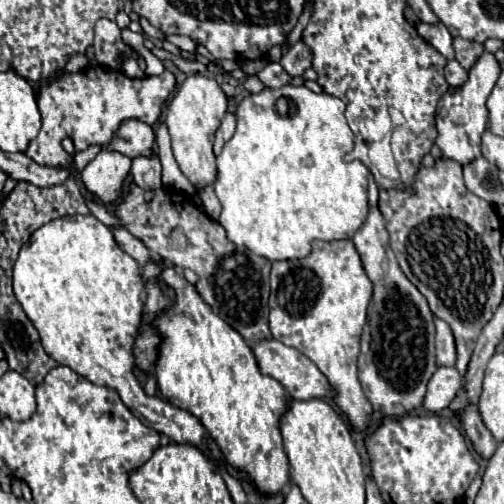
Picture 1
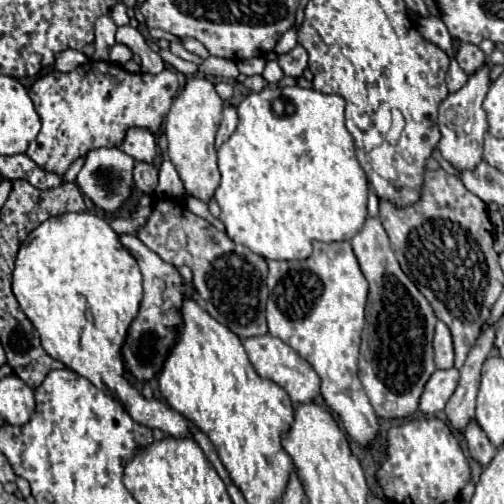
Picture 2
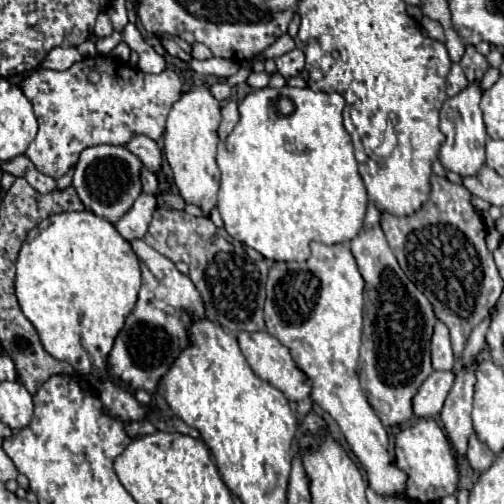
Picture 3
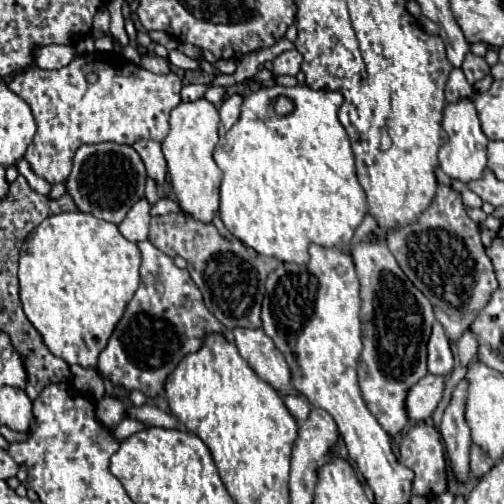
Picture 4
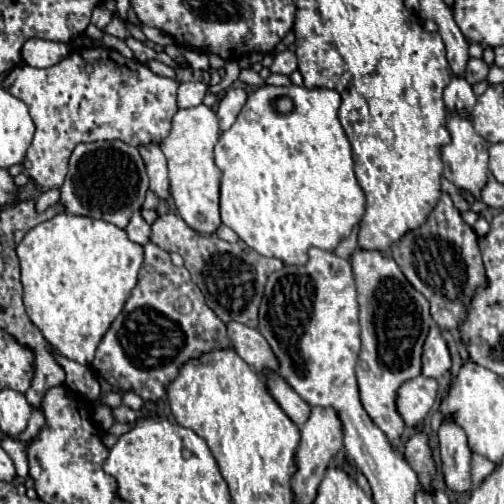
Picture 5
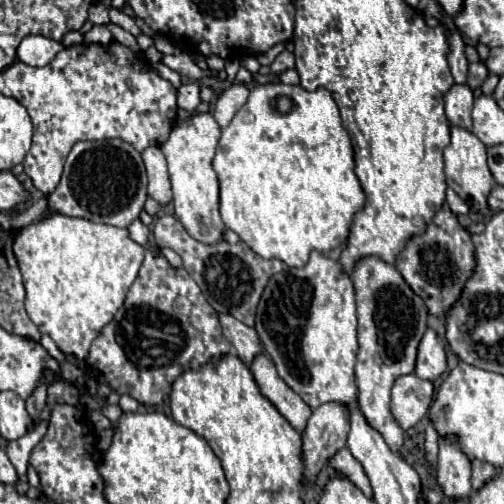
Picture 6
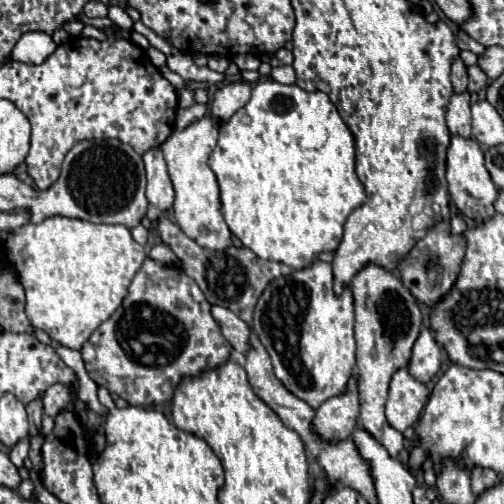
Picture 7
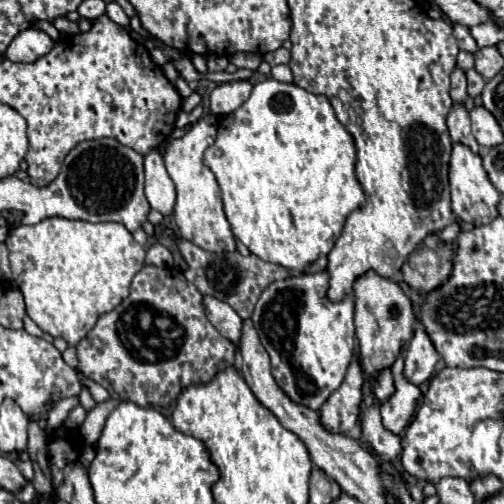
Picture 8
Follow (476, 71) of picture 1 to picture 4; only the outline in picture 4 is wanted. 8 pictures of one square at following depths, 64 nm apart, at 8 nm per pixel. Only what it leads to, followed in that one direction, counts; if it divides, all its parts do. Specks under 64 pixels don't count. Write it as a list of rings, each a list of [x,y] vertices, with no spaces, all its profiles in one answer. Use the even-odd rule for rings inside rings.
[[[464,98],[458,104],[448,104],[446,110],[444,110],[442,128],[448,132],[450,140],[448,140],[448,146],[442,146],[440,152],[438,152],[440,168],[450,178],[458,178],[464,184],[468,184],[472,180],[480,180],[480,176],[484,174],[484,168],[486,168],[486,144],[488,144],[488,138],[484,136],[484,132],[480,128],[480,120],[478,120],[474,102]]]

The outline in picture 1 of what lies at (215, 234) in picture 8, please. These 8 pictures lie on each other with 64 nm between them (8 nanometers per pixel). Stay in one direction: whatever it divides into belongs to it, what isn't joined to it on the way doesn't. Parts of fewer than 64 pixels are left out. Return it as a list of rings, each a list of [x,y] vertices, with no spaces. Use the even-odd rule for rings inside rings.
[[[200,74],[188,76],[174,94],[172,102],[168,104],[164,124],[168,126],[170,132],[172,152],[182,174],[194,184],[196,190],[204,186],[212,186],[216,180],[216,156],[212,152],[212,140],[216,128],[220,126],[226,114],[226,108],[228,108],[228,98],[222,92],[220,84],[214,78]]]

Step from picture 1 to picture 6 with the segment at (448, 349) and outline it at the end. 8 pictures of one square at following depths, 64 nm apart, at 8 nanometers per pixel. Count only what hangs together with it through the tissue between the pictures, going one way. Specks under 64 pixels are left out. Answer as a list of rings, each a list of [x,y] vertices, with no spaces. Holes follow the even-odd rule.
[[[426,330],[420,340],[418,356],[416,356],[416,376],[422,380],[436,380],[446,370],[446,352],[444,346],[438,342],[434,330]]]

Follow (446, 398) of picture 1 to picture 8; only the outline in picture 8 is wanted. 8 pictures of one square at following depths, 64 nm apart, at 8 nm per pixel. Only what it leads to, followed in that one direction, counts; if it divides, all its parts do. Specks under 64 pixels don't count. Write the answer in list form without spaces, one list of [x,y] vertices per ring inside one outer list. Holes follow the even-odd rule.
[[[405,348],[402,349],[401,354],[396,358],[396,362],[392,364],[396,392],[380,408],[380,416],[382,416],[384,428],[388,428],[392,434],[398,434],[398,436],[404,432],[404,428],[412,420],[412,414],[416,410],[416,404],[418,404],[418,398],[422,396],[418,386],[410,384],[403,376],[404,350]]]

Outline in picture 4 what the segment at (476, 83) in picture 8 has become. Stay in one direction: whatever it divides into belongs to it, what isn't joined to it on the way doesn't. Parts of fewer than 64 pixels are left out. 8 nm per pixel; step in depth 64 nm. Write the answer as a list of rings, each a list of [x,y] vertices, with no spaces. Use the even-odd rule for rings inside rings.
[[[468,52],[466,60],[464,60],[464,64],[462,64],[462,72],[464,72],[466,80],[468,80],[470,84],[474,84],[474,82],[482,80],[482,78],[490,72],[490,66],[486,64],[486,60],[484,60],[484,58],[474,56],[472,52]]]

